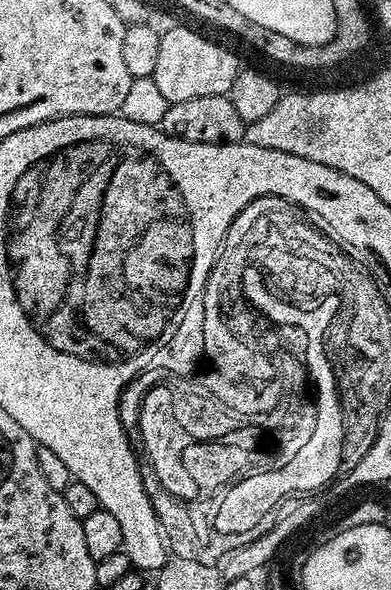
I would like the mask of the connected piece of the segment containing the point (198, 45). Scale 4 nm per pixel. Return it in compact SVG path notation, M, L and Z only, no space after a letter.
M172 28L160 37L158 66L154 66L151 78L157 83L169 104L186 102L186 98L222 96L232 91L232 84L242 70L242 64L228 48L199 36L192 28Z

